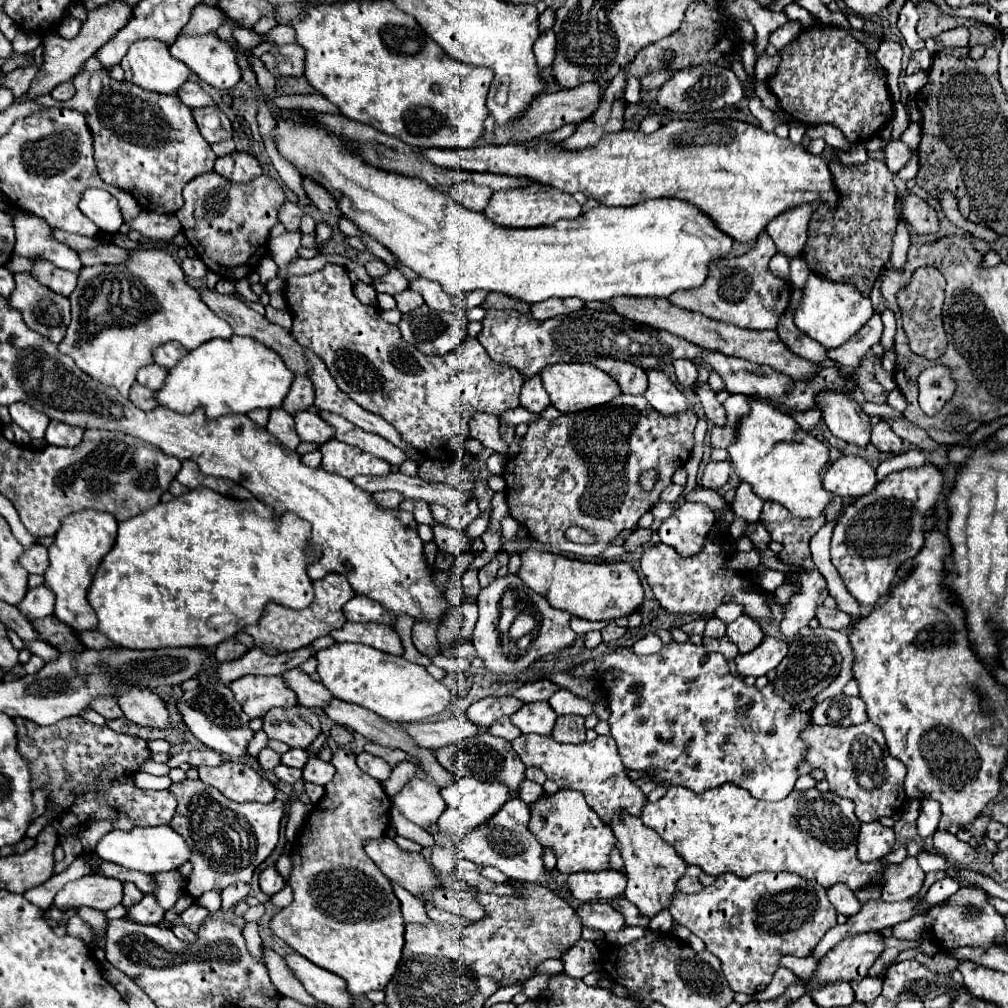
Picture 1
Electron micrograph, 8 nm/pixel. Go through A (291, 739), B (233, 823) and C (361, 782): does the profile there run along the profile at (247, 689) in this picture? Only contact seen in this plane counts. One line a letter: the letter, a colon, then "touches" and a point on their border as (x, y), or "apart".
A: touches (280, 707)
B: apart
C: apart

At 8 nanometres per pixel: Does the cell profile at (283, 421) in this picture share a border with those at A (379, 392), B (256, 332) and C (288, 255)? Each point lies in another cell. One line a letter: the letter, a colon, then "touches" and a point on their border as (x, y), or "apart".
A: apart
B: apart
C: apart

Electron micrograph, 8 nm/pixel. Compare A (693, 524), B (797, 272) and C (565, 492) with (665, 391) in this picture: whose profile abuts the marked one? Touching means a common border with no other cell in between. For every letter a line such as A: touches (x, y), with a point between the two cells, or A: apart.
A: apart
B: apart
C: touches (669, 414)

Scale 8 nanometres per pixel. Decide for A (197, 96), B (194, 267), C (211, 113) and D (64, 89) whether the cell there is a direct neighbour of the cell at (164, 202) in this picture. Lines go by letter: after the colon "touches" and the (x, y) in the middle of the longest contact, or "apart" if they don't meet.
A: touches (184, 102)
B: apart
C: touches (199, 129)
D: touches (73, 95)

